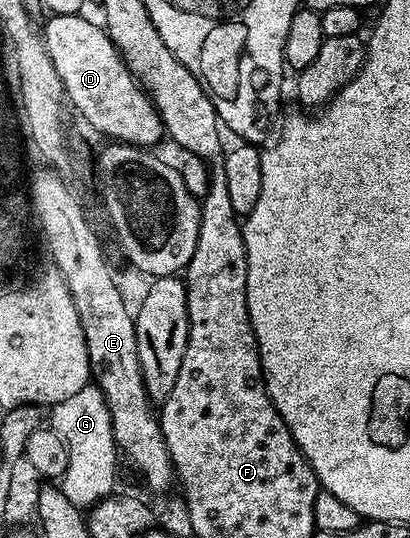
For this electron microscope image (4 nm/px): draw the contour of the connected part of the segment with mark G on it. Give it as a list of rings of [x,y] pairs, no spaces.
[[[87,384],[80,392],[61,401],[51,409],[50,426],[68,447],[69,464],[60,480],[60,488],[69,502],[79,508],[89,508],[109,497],[115,491],[118,449],[102,390],[97,385]]]

